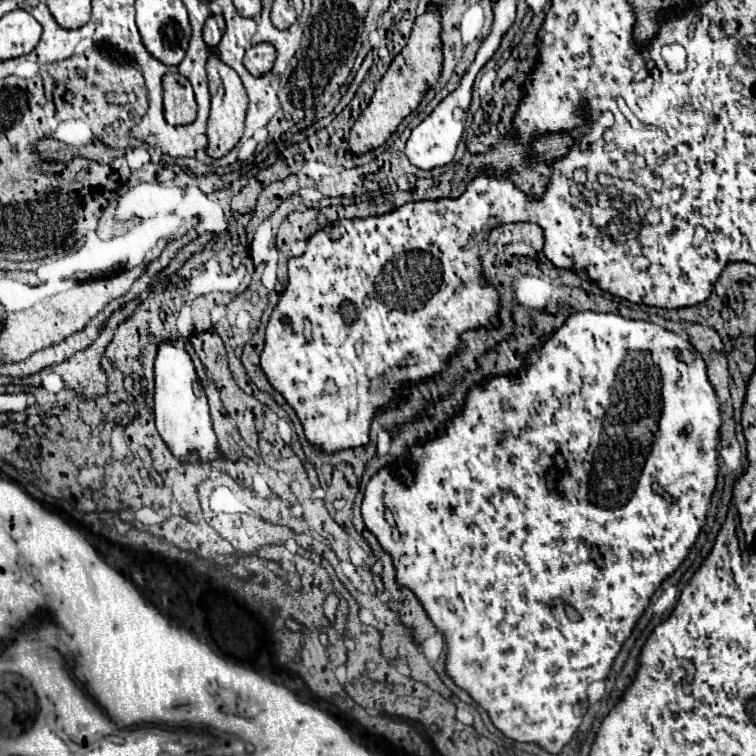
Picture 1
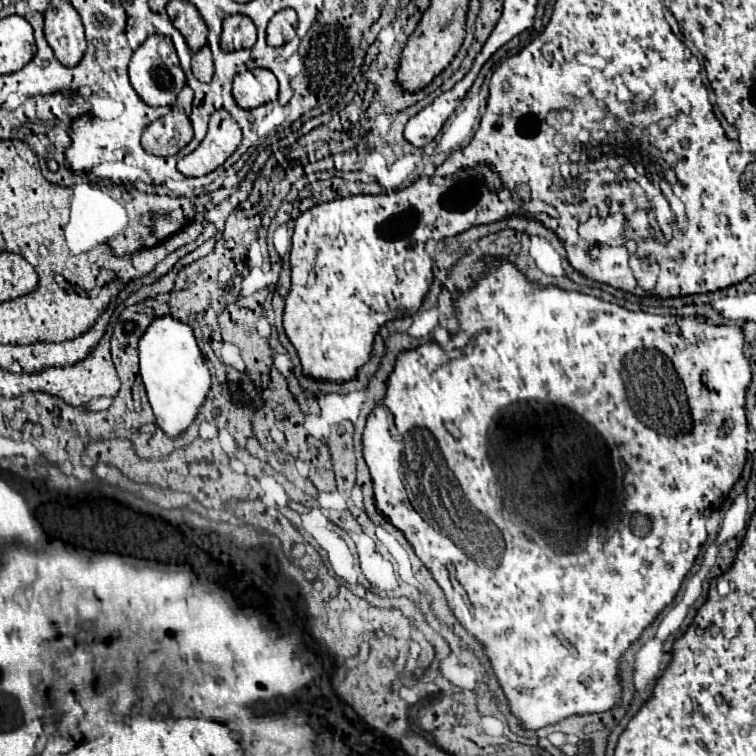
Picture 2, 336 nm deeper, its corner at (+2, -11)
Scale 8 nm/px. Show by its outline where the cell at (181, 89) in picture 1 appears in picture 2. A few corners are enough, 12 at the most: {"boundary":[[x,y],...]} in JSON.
{"boundary":[[192,89],[174,109],[150,123],[142,147],[152,155],[176,155],[192,139],[188,119]]}

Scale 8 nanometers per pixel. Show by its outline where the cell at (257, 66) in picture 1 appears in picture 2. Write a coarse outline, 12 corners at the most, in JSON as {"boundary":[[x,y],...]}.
{"boundary":[[246,69],[232,85],[242,109],[278,97],[278,79],[268,69]]}

